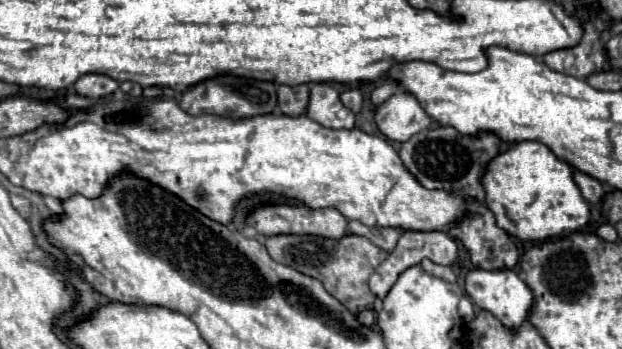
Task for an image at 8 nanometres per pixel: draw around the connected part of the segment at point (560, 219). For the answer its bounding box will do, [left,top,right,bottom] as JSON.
[484,141,590,241]

